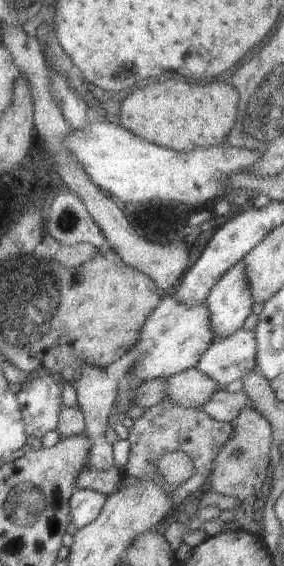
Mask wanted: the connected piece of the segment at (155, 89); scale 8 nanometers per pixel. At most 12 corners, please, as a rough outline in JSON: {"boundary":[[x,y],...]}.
{"boundary":[[168,78],[120,106],[139,139],[183,153],[227,142],[238,92]]}

